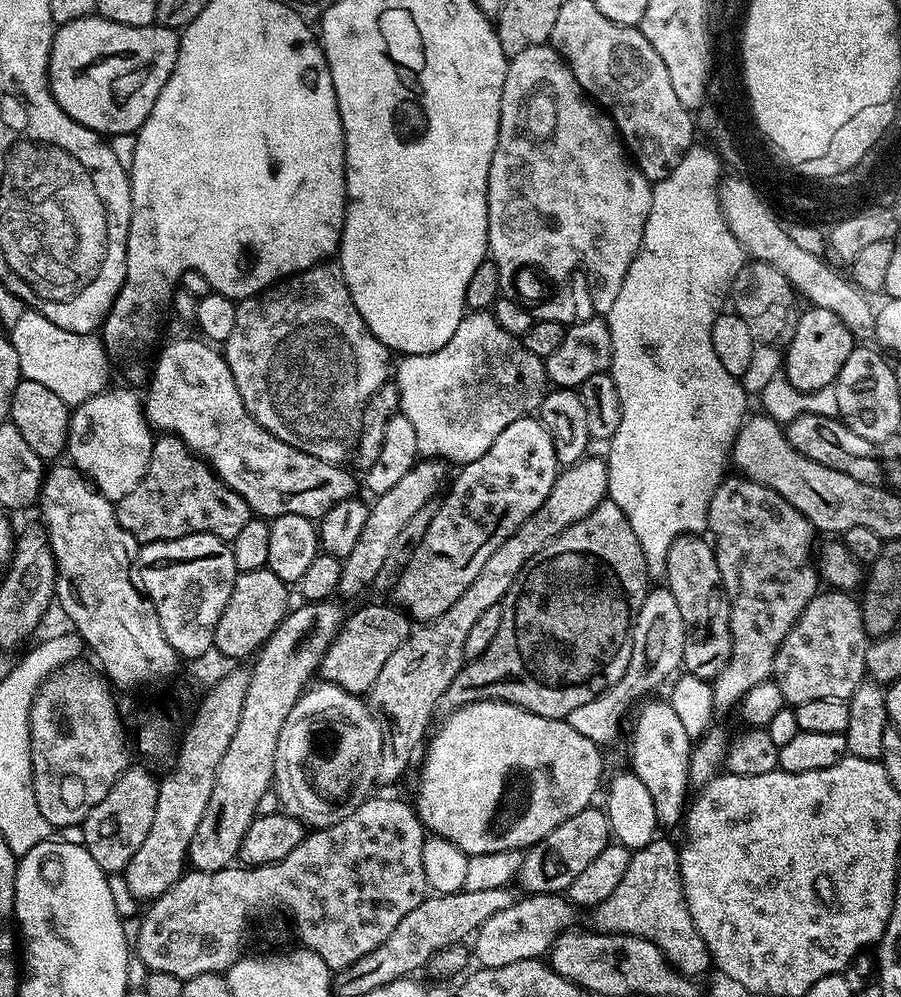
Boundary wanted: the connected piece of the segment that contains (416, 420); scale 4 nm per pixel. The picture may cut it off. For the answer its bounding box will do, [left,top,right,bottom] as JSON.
[394,310,550,466]

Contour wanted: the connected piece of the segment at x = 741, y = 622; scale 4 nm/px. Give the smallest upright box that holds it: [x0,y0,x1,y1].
[707,479,822,710]

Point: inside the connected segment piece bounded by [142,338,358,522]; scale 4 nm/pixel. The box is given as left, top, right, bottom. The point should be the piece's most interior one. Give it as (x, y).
(191, 395)

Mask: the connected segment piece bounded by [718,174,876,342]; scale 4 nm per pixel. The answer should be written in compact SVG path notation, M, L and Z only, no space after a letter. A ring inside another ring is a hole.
M739 175L721 179L720 209L725 222L730 226L734 238L743 246L745 253L753 261L768 263L789 280L792 287L802 297L805 296L811 307L830 310L830 314L838 314L842 322L850 329L853 337L860 342L868 342L876 335L876 308L871 304L869 297L861 292L847 275L842 276L835 272L824 261L823 255L815 256L809 251L802 250L790 238L787 227L776 221L776 216L760 192L748 180Z

